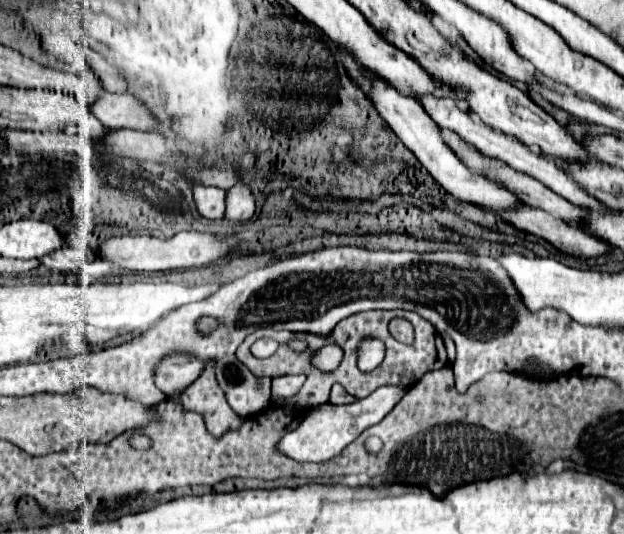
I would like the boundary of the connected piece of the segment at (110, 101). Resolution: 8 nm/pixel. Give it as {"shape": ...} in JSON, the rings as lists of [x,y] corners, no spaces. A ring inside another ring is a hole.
{"shape":[[[103,92],[91,106],[91,112],[107,128],[131,128],[143,132],[155,132],[159,128],[159,118],[143,100],[131,94]]]}

